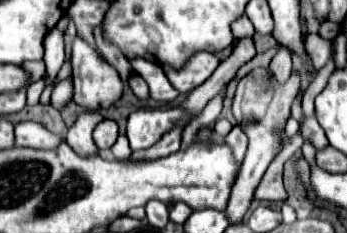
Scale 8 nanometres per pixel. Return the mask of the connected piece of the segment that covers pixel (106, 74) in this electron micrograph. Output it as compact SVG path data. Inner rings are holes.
M80 38L72 44L72 78L74 78L74 102L86 110L110 108L122 96L122 80L118 72L102 62L100 56Z

